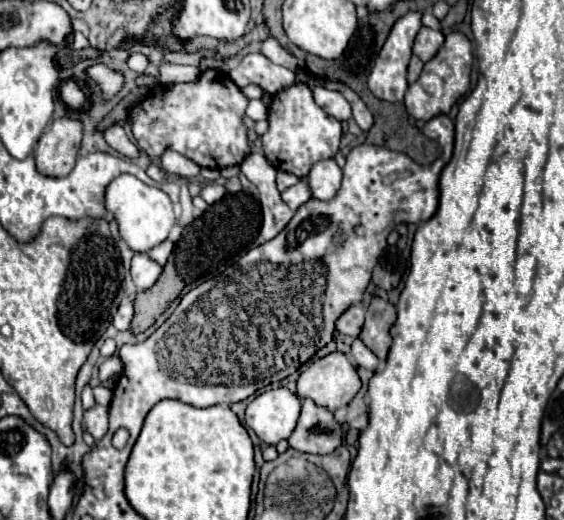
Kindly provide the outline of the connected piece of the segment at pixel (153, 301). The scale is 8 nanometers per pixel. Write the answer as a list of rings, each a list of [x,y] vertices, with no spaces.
[[[168,259],[158,281],[150,289],[136,295],[132,331],[142,333],[150,325],[154,325],[156,317],[168,309],[168,305],[174,301],[174,297],[180,295],[182,289],[184,289],[184,281],[178,277],[174,269],[174,259]]]

